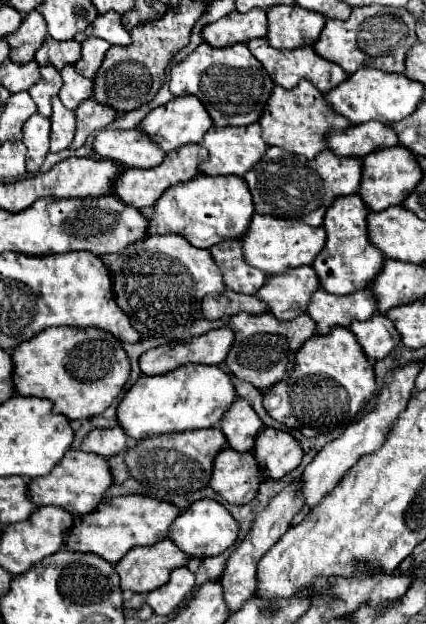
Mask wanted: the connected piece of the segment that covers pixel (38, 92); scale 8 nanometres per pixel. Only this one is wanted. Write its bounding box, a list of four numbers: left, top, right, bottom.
[28,65,62,117]

